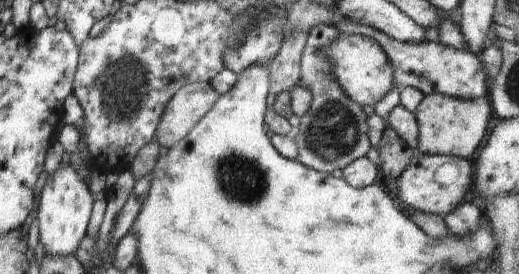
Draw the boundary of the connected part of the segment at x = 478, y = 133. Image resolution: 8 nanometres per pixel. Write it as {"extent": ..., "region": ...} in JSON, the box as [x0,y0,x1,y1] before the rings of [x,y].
{"extent":[415,93,492,162],"region":[[[438,93],[424,95],[415,115],[419,128],[417,150],[422,154],[451,155],[474,162],[492,115],[488,97],[460,100]]]}

